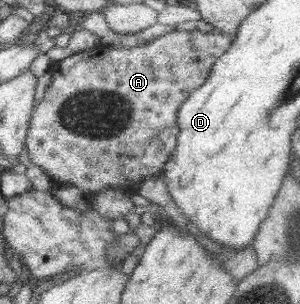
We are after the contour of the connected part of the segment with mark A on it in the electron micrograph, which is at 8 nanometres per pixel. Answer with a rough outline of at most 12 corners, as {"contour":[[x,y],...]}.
{"contour":[[233,36],[52,62],[25,137],[54,187],[138,194]]}

